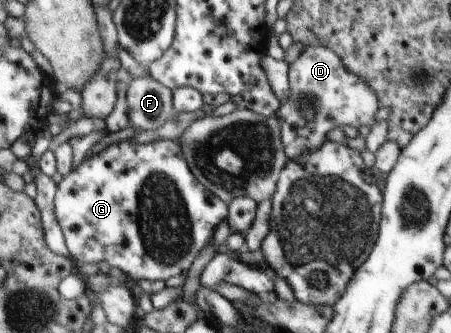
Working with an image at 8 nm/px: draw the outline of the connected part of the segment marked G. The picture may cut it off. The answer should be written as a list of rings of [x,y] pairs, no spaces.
[[[158,138],[150,144],[138,144],[127,140],[118,144],[111,144],[111,146],[100,152],[99,155],[83,161],[77,169],[72,170],[62,179],[59,184],[56,184],[54,212],[57,223],[63,232],[70,256],[76,264],[105,261],[111,267],[121,270],[129,279],[130,284],[134,281],[136,282],[136,280],[166,281],[172,276],[181,275],[183,271],[189,269],[200,250],[208,242],[213,242],[216,226],[222,220],[227,219],[228,216],[228,205],[224,204],[218,197],[212,195],[210,191],[207,191],[207,188],[204,188],[196,180],[196,177],[191,174],[190,169],[180,154],[180,147],[177,141]]]

